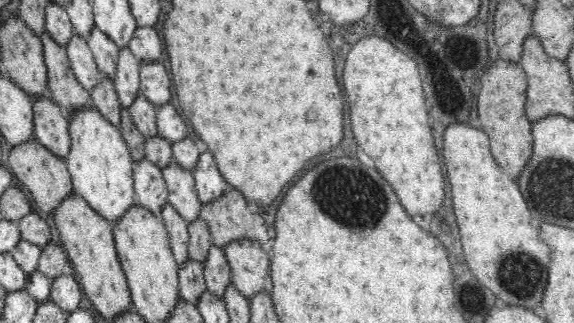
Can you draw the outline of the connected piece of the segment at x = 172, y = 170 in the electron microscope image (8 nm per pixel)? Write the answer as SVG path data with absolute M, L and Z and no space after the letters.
M175 160L162 170L168 188L168 202L189 223L200 216L201 202L194 187L194 176L191 171L176 166Z

